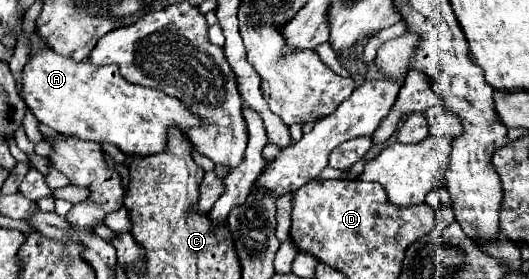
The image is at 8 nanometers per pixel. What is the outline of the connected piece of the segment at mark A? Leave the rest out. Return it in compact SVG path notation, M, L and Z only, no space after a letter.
M41 50L27 60L23 68L23 100L35 118L53 130L61 134L75 134L77 138L99 144L109 142L123 154L139 158L159 154L167 148L167 128L175 126L187 136L191 126L199 126L199 118L195 118L195 114L191 114L191 110L187 110L187 106L183 106L177 98L127 82L123 76L119 76L119 68L115 64L93 66L91 62L75 62L55 54L53 50Z

